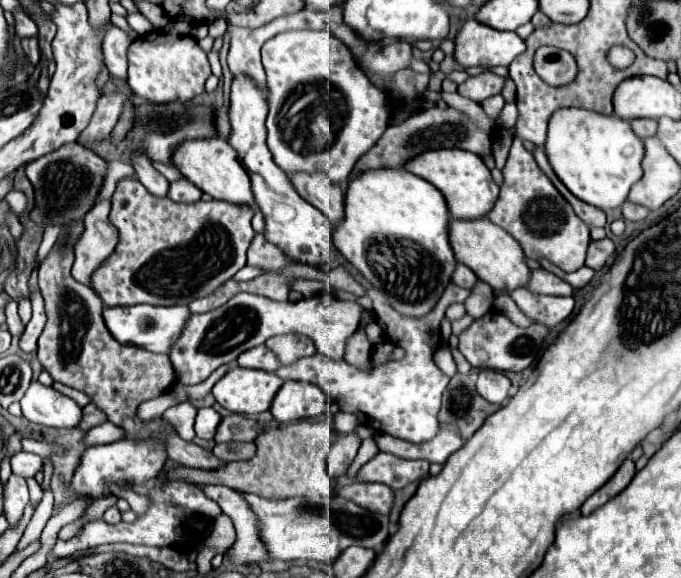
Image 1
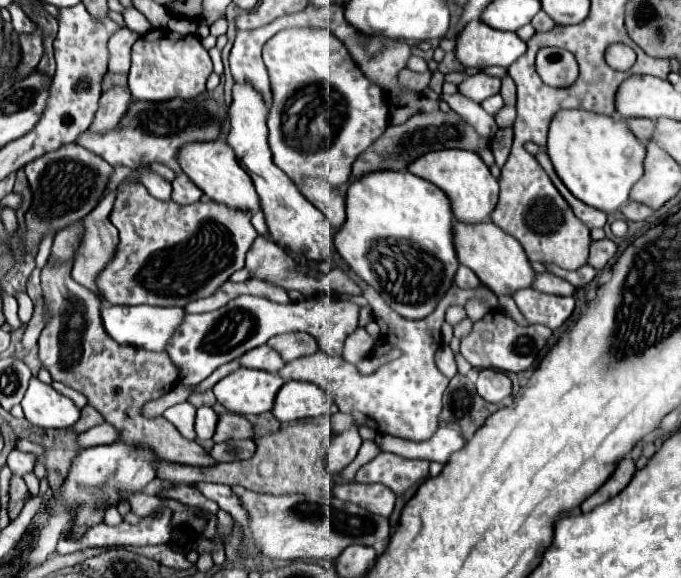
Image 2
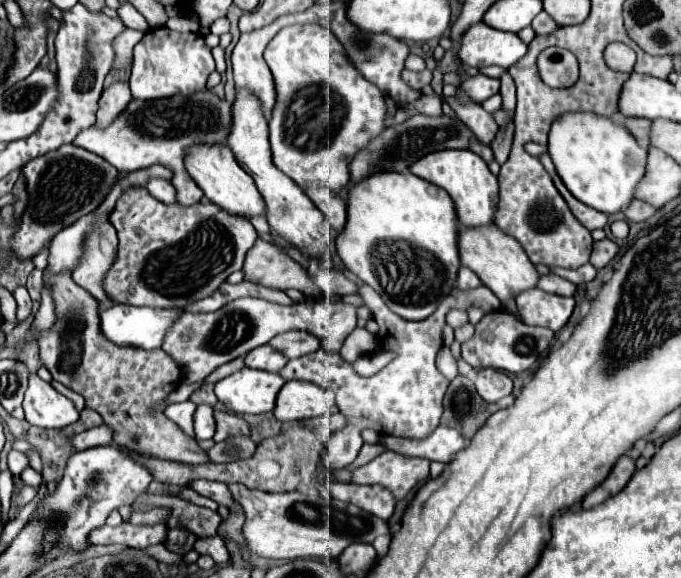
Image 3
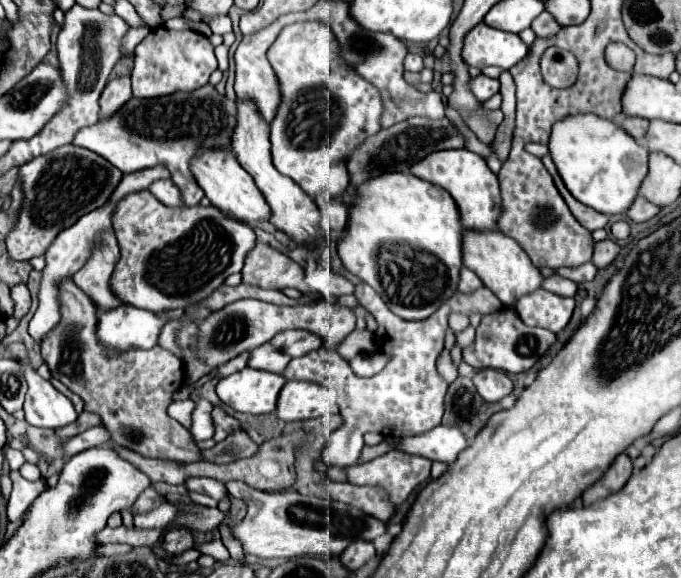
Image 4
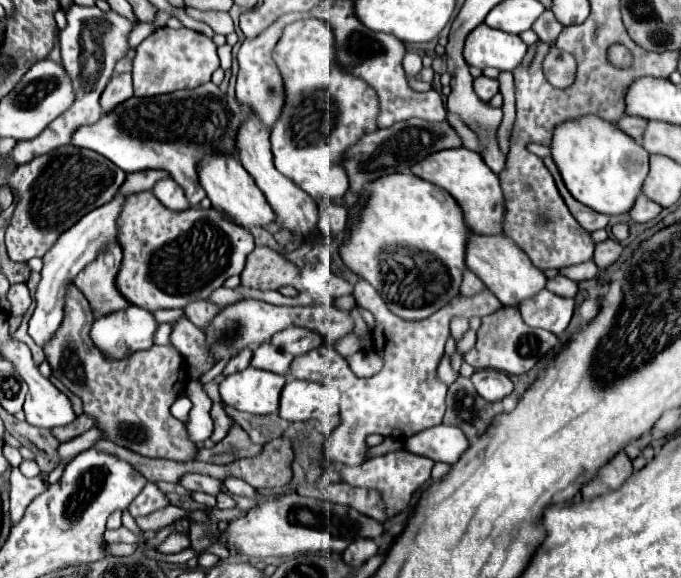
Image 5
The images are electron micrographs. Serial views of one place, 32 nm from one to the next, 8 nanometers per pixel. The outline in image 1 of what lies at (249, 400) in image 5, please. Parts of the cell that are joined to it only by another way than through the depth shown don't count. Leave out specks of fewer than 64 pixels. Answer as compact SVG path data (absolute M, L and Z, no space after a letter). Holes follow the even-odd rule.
M230 368L212 388L216 402L236 414L260 414L266 412L276 396L280 380L272 372L252 368Z

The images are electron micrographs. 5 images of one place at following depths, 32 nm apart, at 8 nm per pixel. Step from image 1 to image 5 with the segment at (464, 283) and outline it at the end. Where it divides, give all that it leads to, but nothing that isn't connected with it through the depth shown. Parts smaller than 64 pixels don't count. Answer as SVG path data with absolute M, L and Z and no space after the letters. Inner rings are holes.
M464 272L464 280L462 280L462 286L460 286L460 294L464 296L474 296L478 294L480 290L484 290L486 286L480 282L480 278L474 276L474 272Z

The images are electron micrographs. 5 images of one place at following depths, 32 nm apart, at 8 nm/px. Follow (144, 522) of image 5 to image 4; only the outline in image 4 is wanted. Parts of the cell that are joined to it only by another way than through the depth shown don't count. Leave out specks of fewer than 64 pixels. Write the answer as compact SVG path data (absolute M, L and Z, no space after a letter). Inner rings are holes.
M162 504L158 508L154 508L152 512L144 512L144 514L136 514L134 516L134 526L138 528L164 528L168 526L172 520L176 518L176 508L170 504Z

